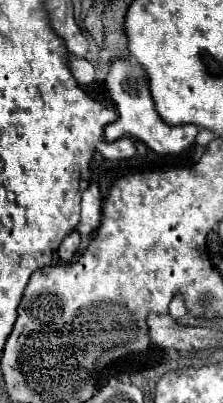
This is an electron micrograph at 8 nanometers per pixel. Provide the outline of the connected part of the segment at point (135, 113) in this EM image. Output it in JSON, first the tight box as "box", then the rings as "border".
{"box":[105,57,199,155],"border":[[[133,57],[127,59],[117,59],[105,79],[105,87],[109,91],[109,95],[113,97],[117,111],[119,111],[119,119],[111,125],[105,127],[105,139],[107,141],[115,141],[123,135],[135,135],[137,139],[141,139],[149,149],[153,149],[159,155],[179,155],[183,151],[187,151],[193,143],[195,137],[199,133],[199,127],[195,125],[185,125],[185,127],[169,127],[161,121],[161,117],[155,111],[151,93],[149,93],[149,85],[147,85],[147,75],[145,71],[137,65],[137,61]]]}

